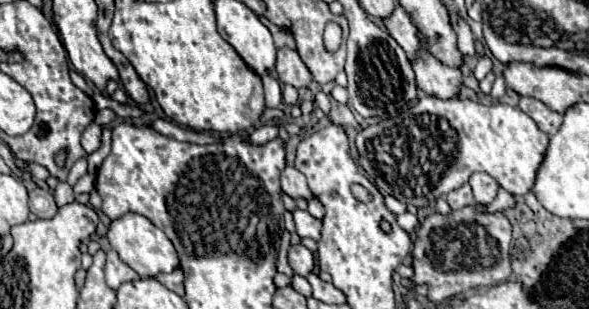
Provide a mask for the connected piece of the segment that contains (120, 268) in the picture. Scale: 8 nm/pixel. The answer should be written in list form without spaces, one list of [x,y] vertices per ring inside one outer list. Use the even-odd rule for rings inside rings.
[[[108,249],[106,255],[108,255],[108,261],[106,261],[106,283],[108,283],[110,289],[116,291],[122,283],[140,279],[140,275],[132,267],[128,267],[126,263],[120,261],[120,257],[118,257],[116,251]]]

